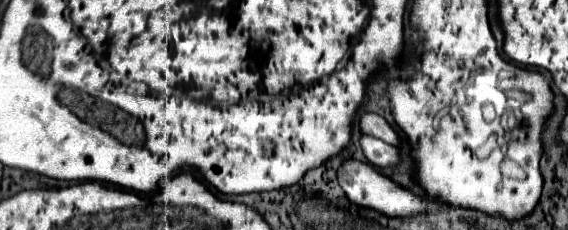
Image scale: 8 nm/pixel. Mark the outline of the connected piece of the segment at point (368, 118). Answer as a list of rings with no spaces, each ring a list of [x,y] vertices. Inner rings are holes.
[[[362,112],[360,116],[358,116],[358,122],[360,122],[360,130],[364,132],[364,134],[370,134],[370,136],[374,136],[374,138],[380,138],[380,140],[384,140],[386,144],[392,144],[392,146],[396,146],[400,140],[398,140],[398,134],[388,126],[388,122],[382,118],[382,116],[378,116],[378,114],[372,114],[372,112]]]

